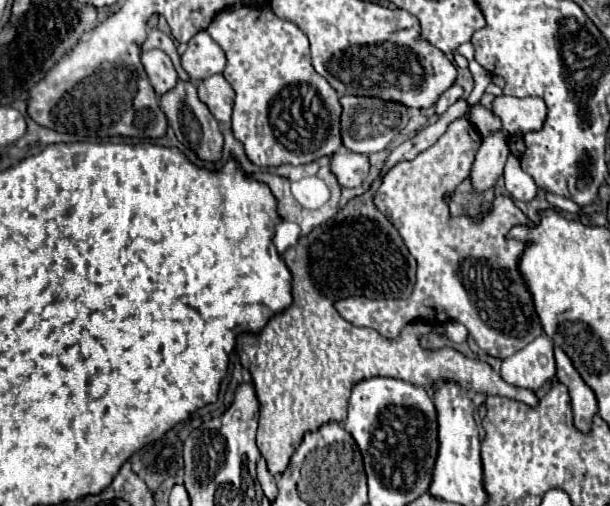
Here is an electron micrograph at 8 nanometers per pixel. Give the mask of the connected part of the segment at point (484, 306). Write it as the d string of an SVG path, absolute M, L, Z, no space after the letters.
M457 119L435 145L421 151L411 161L393 165L383 175L373 195L373 205L393 223L409 253L417 259L417 283L409 299L373 301L349 297L337 301L335 309L343 319L357 327L371 327L387 339L395 339L401 327L415 319L423 319L431 325L457 319L485 353L501 361L543 333L527 285L517 271L523 245L505 239L513 225L531 225L531 221L513 205L511 197L497 197L493 201L493 211L485 215L481 225L475 225L469 217L449 217L445 195L453 191L453 185L469 177L479 145L479 131L467 119Z

